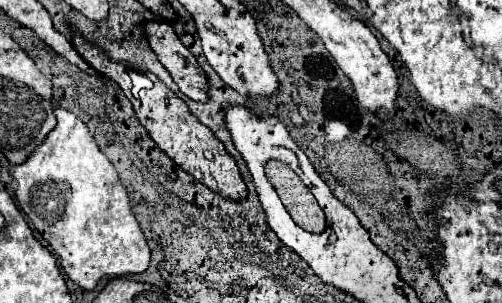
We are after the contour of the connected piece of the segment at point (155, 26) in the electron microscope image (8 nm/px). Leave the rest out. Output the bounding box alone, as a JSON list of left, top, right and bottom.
[144,21,210,103]

